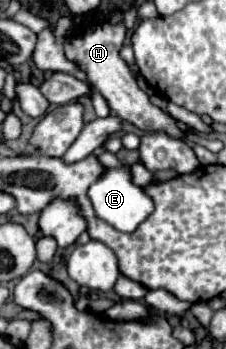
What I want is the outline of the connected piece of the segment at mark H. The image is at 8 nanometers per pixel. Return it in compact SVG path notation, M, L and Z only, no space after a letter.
M119 23L119 25L99 25L91 33L65 39L65 43L63 43L65 57L69 61L77 63L81 71L85 71L87 81L93 85L93 89L97 93L101 93L105 97L111 113L115 113L123 121L137 125L141 131L147 131L147 133L165 131L171 137L185 137L185 133L175 125L175 121L167 113L163 113L159 107L155 107L149 101L149 95L139 89L137 79L131 75L131 69L119 57L119 51L121 51L123 39L125 39L125 31L127 29L125 29L123 23Z

